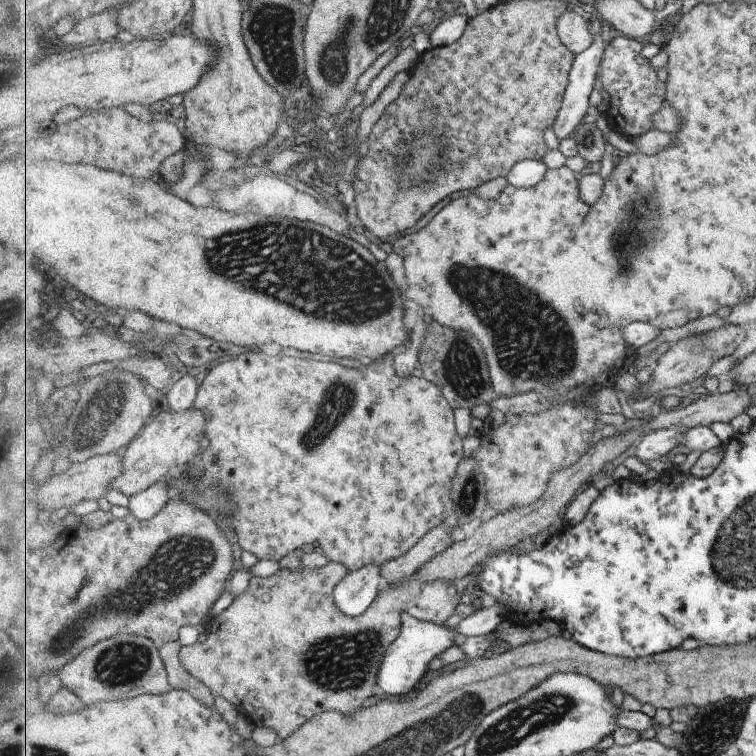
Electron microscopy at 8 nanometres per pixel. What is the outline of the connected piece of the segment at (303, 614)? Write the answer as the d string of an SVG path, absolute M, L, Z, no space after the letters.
M330 562L327 566L321 568L310 569L308 567L299 567L297 569L280 569L268 577L254 576L251 579L247 590L238 597L233 599L233 602L220 615L215 616L208 622L205 630L206 639L203 643L198 641L192 645L184 645L181 649L180 659L184 663L184 667L199 681L205 683L215 695L223 697L231 702L238 712L245 714L246 718L252 723L259 726L266 726L273 729L277 734L276 742L286 741L290 736L293 736L304 724L307 724L315 716L329 712L339 711L346 717L354 715L363 704L371 698L371 696L380 692L378 686L378 678L381 670L383 659L386 657L389 647L400 637L404 617L413 616L419 617L424 621L433 621L436 623L447 622L453 614L455 608L459 606L459 602L465 598L469 600L469 596L461 596L455 588L452 581L440 580L433 582L423 582L417 578L405 579L400 583L393 583L384 589L381 588L378 595L375 597L373 604L359 616L349 616L345 614L336 603L334 590L338 584L342 582L347 575L351 574L350 570L344 565L335 562Z

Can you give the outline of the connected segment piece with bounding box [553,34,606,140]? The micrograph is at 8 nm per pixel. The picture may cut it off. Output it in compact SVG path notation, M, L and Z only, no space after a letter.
M595 34L594 43L585 52L576 55L574 68L570 72L562 110L554 122L554 131L559 140L570 138L578 130L587 110L589 98L593 94L593 84L597 82L597 72L605 54L606 44Z

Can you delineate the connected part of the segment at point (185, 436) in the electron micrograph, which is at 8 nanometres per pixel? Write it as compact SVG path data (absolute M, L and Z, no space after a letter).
M198 408L175 412L173 410L158 411L151 418L144 431L131 441L125 450L125 468L122 475L114 480L115 490L119 490L129 498L138 492L147 490L163 477L169 476L179 467L198 461L203 450L201 440L207 438L210 414Z

